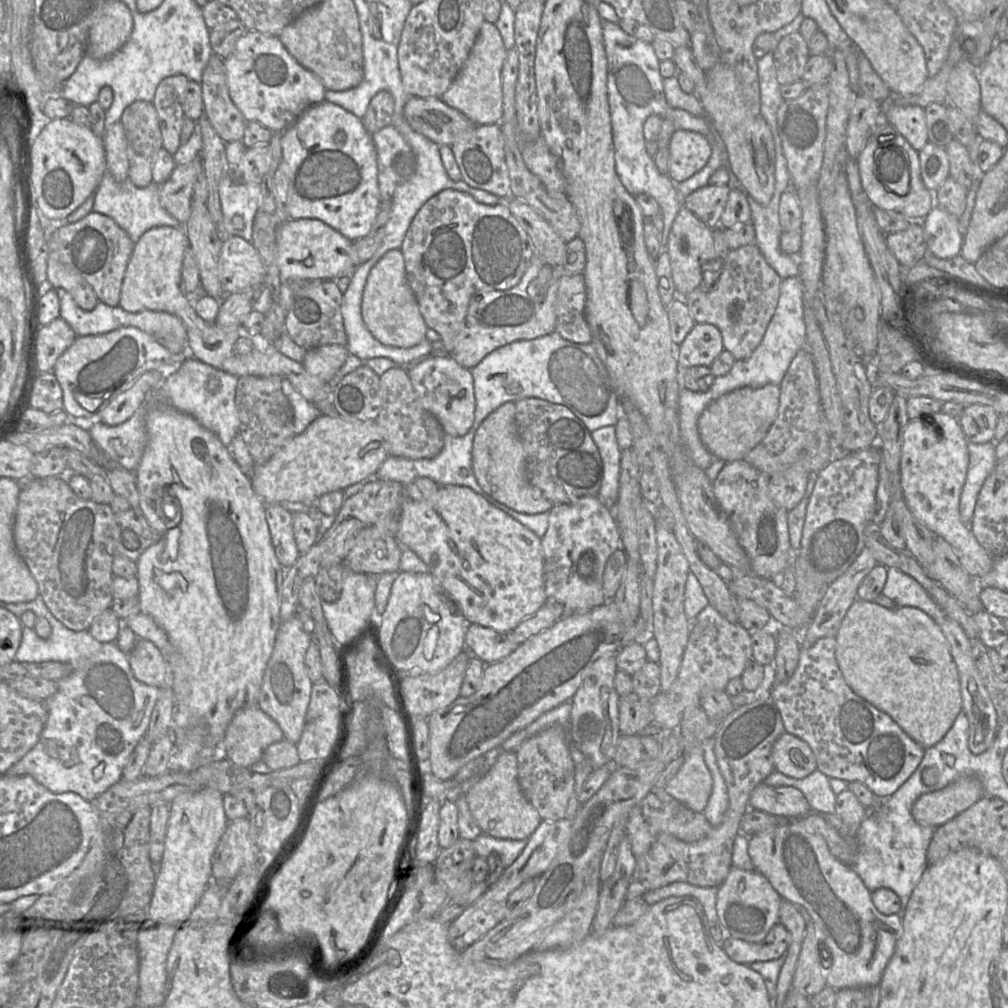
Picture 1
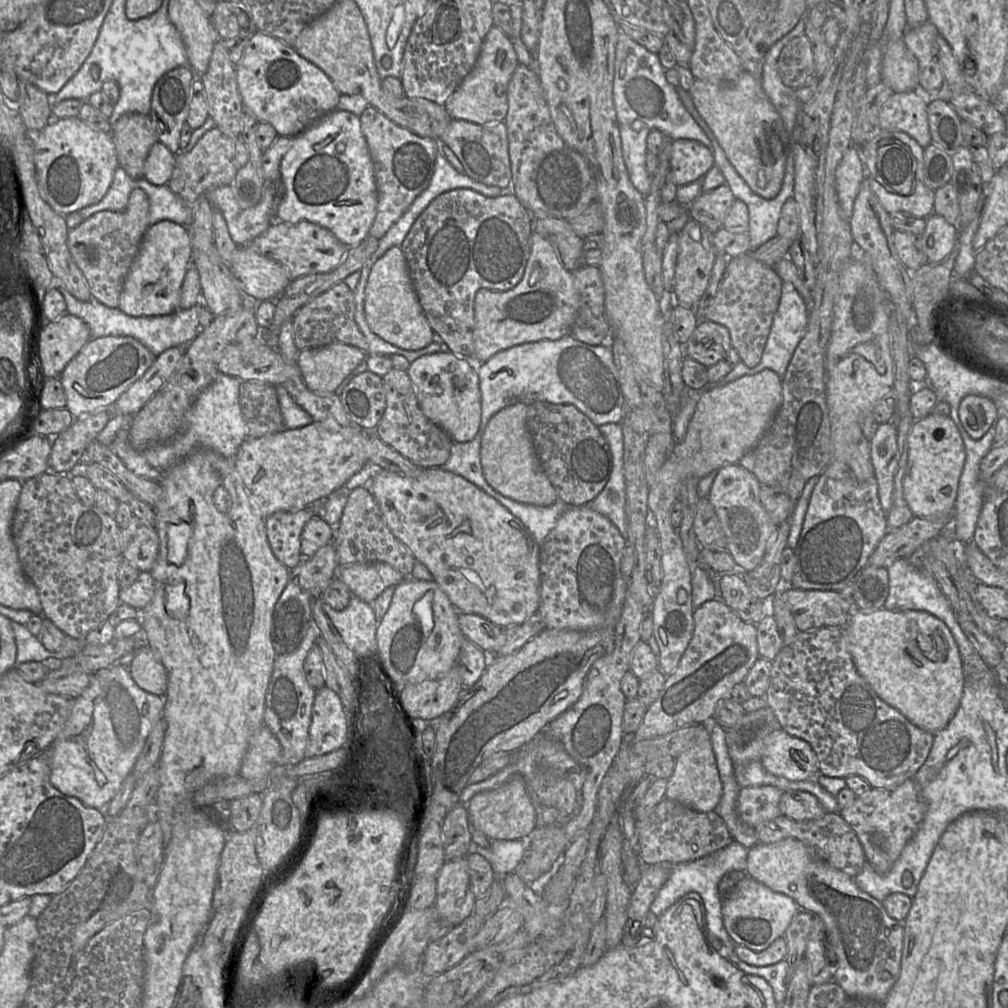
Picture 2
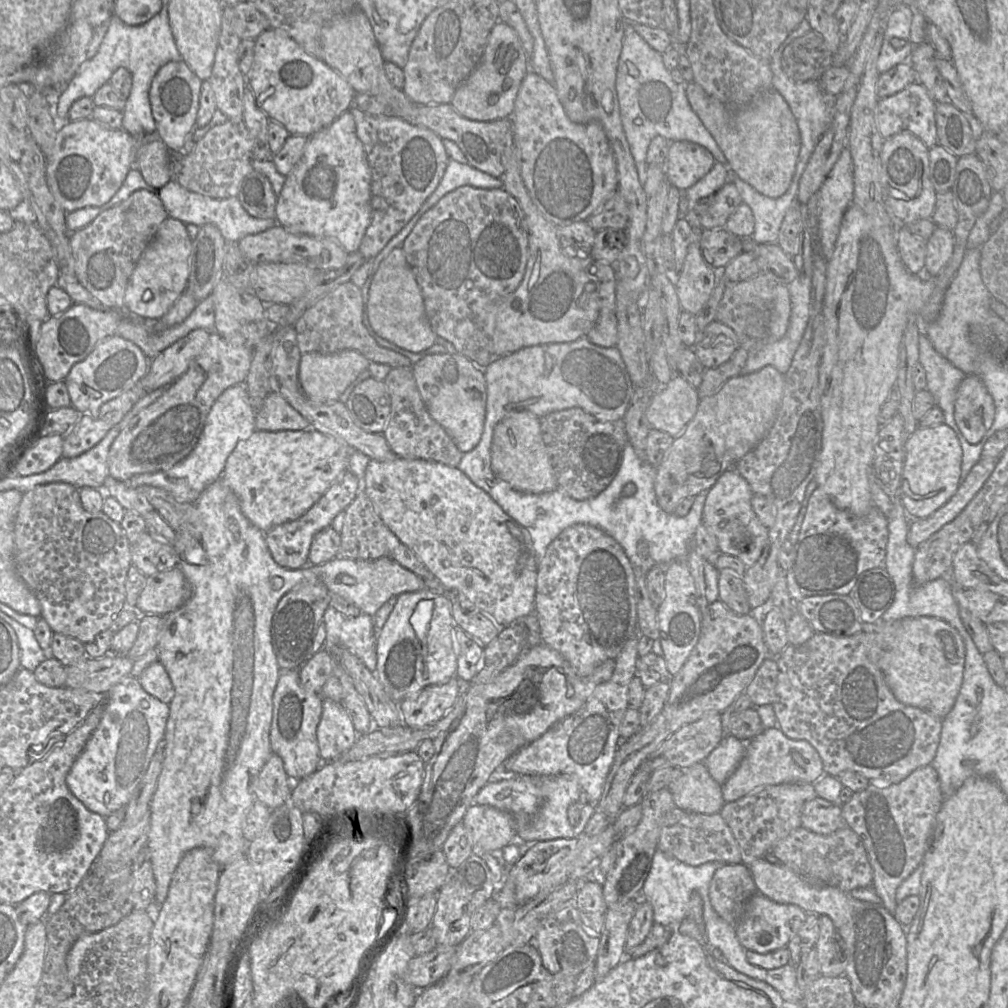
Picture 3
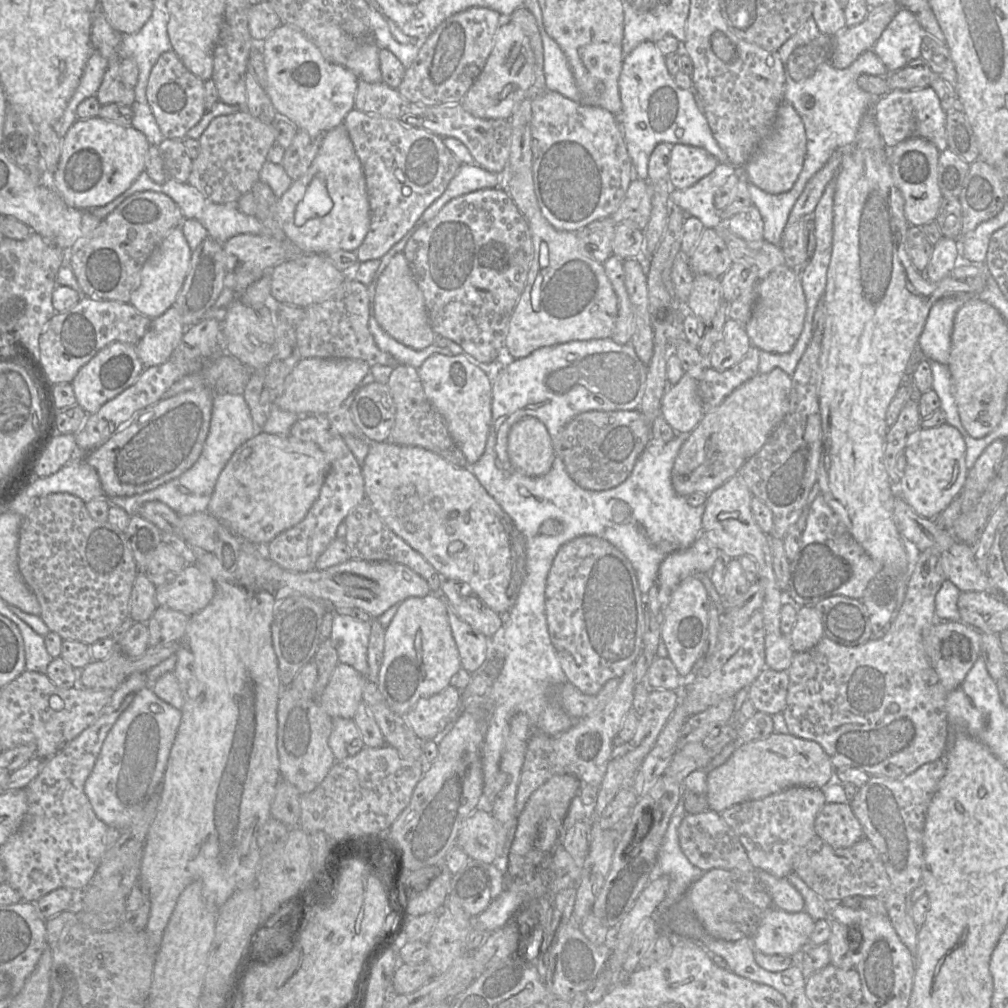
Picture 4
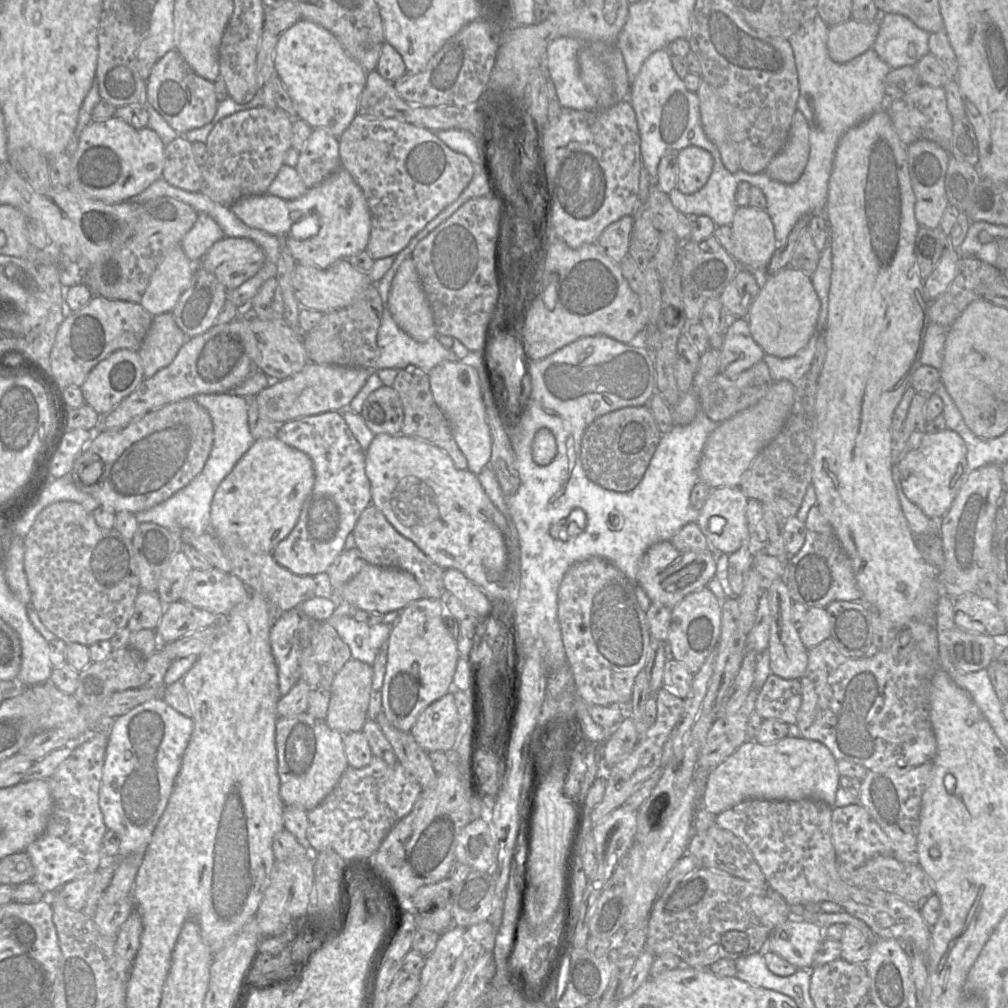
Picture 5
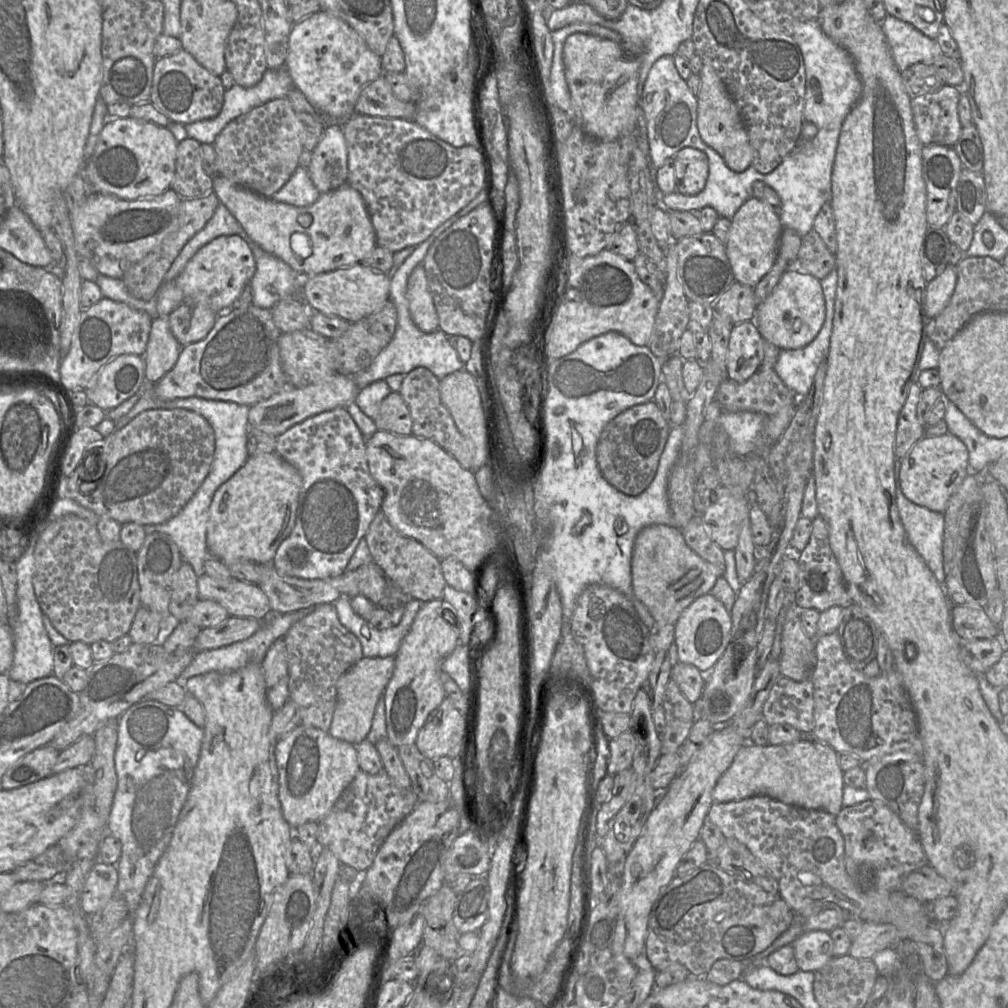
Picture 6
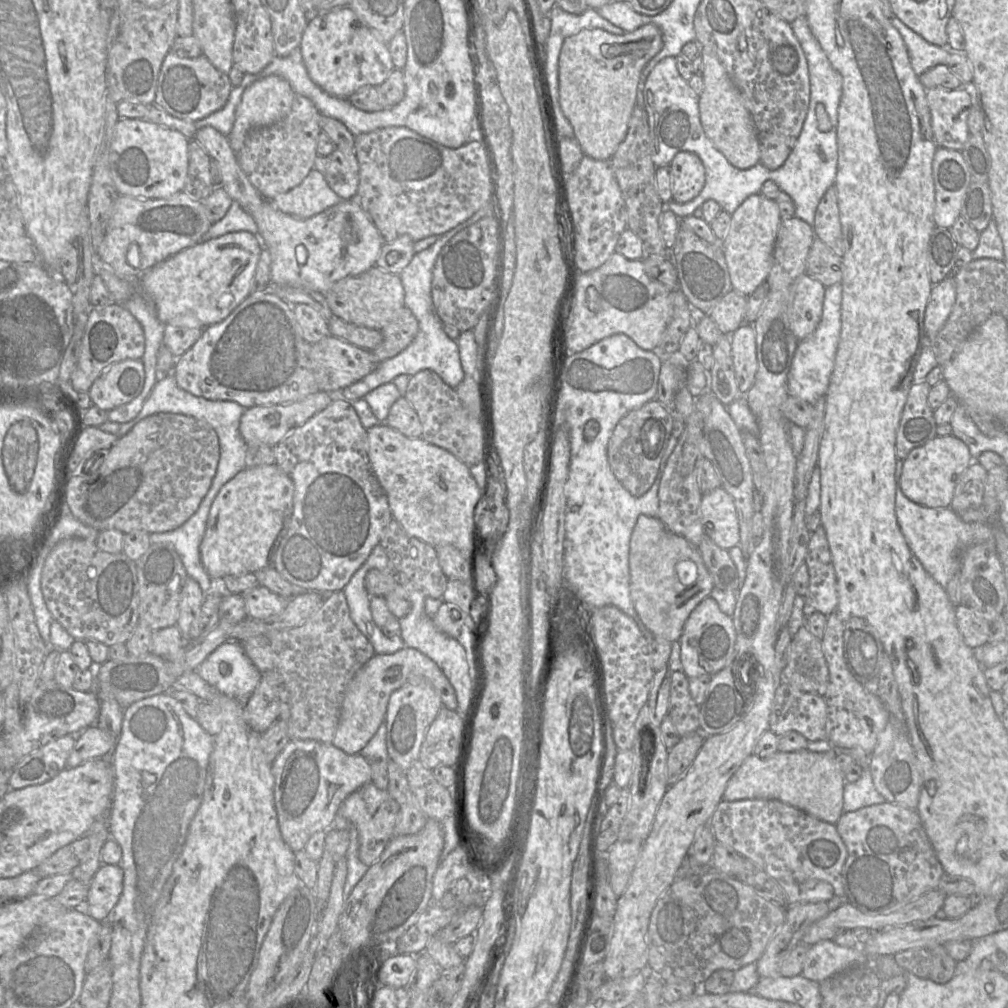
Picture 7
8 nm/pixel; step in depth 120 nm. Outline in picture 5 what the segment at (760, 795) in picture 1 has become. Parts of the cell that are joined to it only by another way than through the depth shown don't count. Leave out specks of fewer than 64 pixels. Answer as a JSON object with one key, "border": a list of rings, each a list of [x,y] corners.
{"border":[[[860,804],[833,807],[831,839],[838,861],[851,867],[859,867],[876,855],[892,855],[890,839]]]}

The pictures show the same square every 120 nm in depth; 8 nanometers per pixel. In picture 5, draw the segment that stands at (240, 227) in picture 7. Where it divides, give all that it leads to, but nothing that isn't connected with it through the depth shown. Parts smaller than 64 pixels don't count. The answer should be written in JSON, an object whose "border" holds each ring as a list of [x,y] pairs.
{"border":[[[199,213],[193,227],[182,239],[181,245],[187,258],[195,264],[224,237],[224,232],[211,216]]]}

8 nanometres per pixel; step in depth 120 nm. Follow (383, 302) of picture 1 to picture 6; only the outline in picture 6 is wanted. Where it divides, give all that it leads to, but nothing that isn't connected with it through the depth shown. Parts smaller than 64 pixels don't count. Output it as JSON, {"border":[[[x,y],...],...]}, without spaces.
{"border":[[[418,264],[408,278],[406,297],[415,326],[424,333],[436,331],[439,328],[439,318],[422,264]]]}

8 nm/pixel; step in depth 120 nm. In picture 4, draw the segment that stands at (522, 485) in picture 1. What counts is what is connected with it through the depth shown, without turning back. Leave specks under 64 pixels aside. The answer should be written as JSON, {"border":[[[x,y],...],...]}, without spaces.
{"border":[[[530,416],[522,418],[511,427],[507,452],[512,467],[530,477],[548,473],[555,455],[545,425]]]}

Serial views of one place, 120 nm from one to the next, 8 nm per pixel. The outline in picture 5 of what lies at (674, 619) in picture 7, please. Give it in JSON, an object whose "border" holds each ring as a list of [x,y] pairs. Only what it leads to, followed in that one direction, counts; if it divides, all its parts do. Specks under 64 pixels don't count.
{"border":[[[670,541],[652,545],[644,554],[636,576],[651,602],[659,602],[672,609],[685,596],[706,587],[716,573],[716,552],[713,549],[680,552]]]}

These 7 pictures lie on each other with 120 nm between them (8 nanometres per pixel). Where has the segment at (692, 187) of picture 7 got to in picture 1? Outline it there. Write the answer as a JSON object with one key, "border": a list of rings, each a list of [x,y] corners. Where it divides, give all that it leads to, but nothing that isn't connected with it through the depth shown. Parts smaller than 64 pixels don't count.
{"border":[[[677,129],[669,146],[668,176],[674,183],[685,181],[708,163],[712,149],[710,140],[689,130]]]}

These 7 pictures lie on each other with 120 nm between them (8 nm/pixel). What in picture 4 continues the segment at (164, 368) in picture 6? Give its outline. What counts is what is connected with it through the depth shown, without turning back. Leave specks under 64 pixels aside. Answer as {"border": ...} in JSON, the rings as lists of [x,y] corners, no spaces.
{"border":[[[172,306],[161,316],[152,319],[148,331],[135,345],[135,351],[145,368],[168,361],[182,340],[187,327]]]}

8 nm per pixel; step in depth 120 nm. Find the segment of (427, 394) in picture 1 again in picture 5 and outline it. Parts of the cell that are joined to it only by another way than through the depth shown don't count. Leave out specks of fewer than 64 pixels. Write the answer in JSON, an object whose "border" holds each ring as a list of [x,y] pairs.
{"border":[[[455,361],[440,363],[428,375],[433,398],[446,416],[454,440],[467,460],[467,470],[478,475],[489,466],[492,453],[492,438],[478,373],[472,366]]]}

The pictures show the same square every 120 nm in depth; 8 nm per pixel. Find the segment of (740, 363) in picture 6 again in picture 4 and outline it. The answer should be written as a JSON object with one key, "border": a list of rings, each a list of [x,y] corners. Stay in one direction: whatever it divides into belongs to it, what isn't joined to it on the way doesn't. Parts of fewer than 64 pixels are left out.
{"border":[[[727,319],[719,340],[715,343],[708,366],[718,372],[738,364],[752,346],[745,326]]]}

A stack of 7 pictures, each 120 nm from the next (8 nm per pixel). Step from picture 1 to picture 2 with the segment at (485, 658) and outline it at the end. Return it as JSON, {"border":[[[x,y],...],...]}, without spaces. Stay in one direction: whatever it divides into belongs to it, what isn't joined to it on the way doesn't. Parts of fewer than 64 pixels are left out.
{"border":[[[458,613],[458,624],[465,638],[488,655],[497,654],[504,643],[503,629],[480,615]]]}

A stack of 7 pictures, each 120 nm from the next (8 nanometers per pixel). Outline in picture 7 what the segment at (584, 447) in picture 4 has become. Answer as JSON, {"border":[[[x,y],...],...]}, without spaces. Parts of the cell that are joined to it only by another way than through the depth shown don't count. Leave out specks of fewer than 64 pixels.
{"border":[[[654,399],[628,413],[614,429],[607,447],[610,468],[618,481],[635,497],[653,485],[673,429],[673,413]]]}

